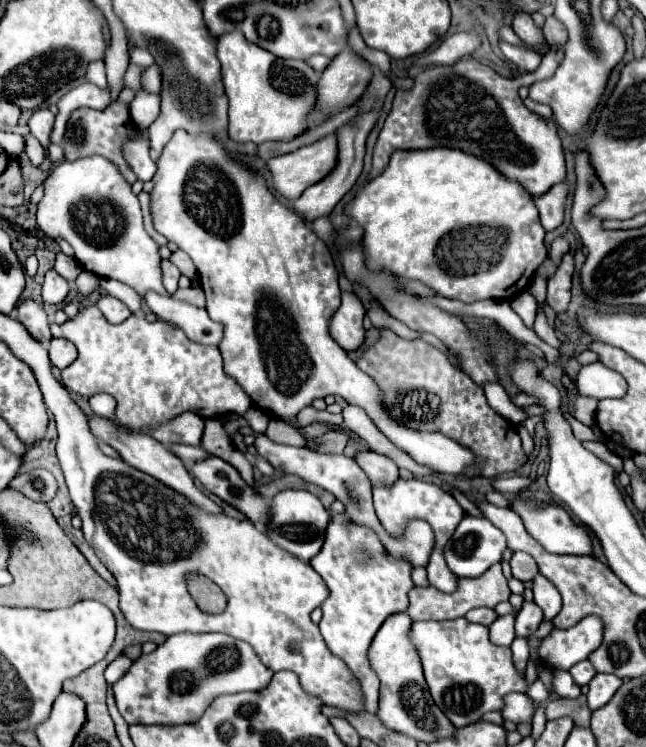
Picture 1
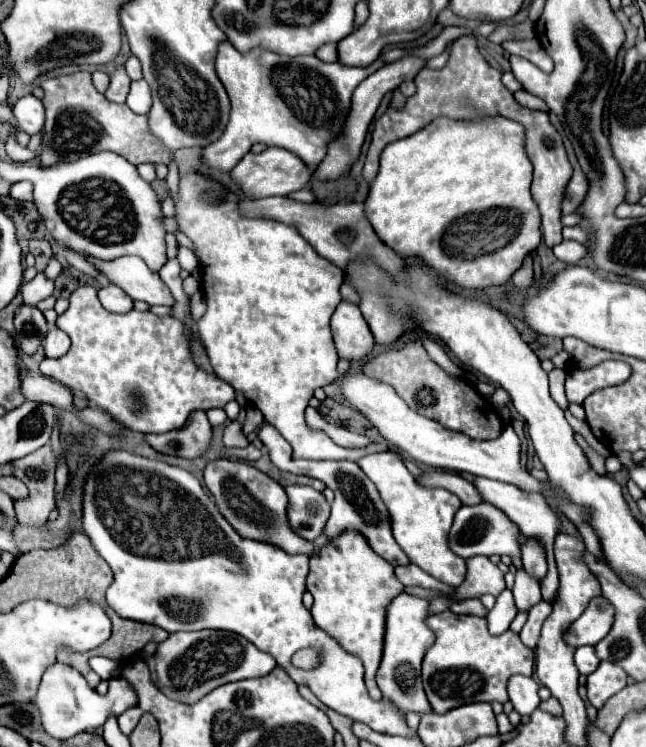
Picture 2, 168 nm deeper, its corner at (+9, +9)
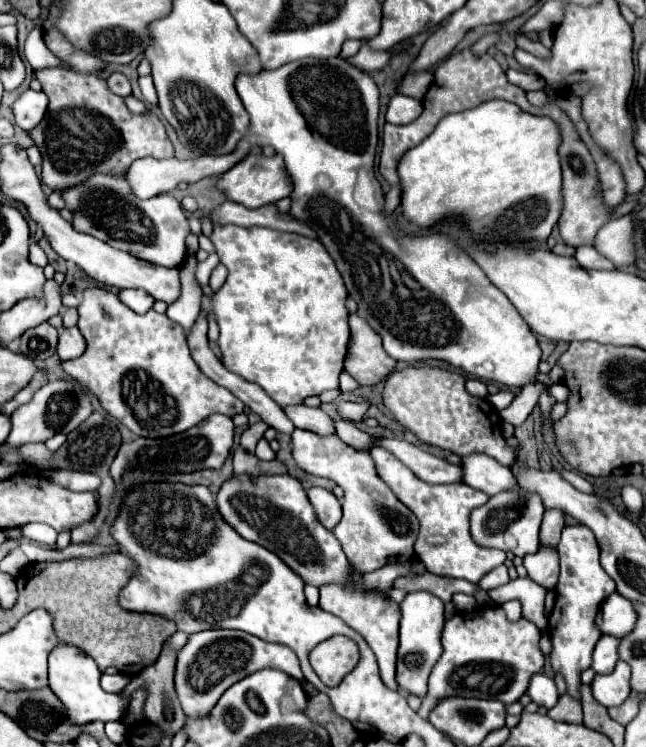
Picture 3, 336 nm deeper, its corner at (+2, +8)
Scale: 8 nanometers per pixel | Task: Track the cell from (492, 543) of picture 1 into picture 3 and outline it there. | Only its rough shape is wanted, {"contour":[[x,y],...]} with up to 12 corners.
{"contour":[[501,492],[471,512],[471,538],[515,556],[539,550],[543,504]]}

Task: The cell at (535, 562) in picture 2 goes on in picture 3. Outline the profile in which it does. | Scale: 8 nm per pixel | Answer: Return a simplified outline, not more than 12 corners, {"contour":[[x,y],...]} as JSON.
{"contour":[[545,510],[541,546],[555,548],[563,530],[563,512]]}

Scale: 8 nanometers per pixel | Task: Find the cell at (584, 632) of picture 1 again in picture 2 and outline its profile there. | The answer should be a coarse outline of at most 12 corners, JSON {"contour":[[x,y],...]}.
{"contour":[[592,599],[568,629],[574,647],[596,645],[612,629],[608,599]]}

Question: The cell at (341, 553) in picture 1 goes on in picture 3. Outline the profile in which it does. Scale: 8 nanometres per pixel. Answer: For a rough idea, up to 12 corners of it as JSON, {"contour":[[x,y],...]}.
{"contour":[[323,584],[319,608],[341,618],[377,656],[383,684],[399,690],[399,604],[381,590]]}

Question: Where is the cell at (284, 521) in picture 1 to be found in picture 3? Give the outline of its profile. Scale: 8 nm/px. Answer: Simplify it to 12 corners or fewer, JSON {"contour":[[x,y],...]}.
{"contour":[[309,488],[319,522],[333,530],[341,520],[341,504],[325,488]]}

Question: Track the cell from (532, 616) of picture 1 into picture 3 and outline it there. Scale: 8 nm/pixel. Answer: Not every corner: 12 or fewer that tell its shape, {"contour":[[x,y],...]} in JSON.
{"contour":[[553,548],[523,558],[529,578],[553,590],[559,558]]}

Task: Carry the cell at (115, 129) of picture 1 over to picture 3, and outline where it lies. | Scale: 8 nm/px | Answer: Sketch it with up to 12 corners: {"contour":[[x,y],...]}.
{"contour":[[45,24],[71,68],[35,76],[49,98],[29,134],[41,180],[63,190],[93,172],[173,158],[163,122],[133,114],[99,58]]}

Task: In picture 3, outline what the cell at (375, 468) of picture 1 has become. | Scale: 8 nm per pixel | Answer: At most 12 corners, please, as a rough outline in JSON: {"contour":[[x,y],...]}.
{"contour":[[289,406],[285,414],[301,430],[335,434],[321,408]]}

